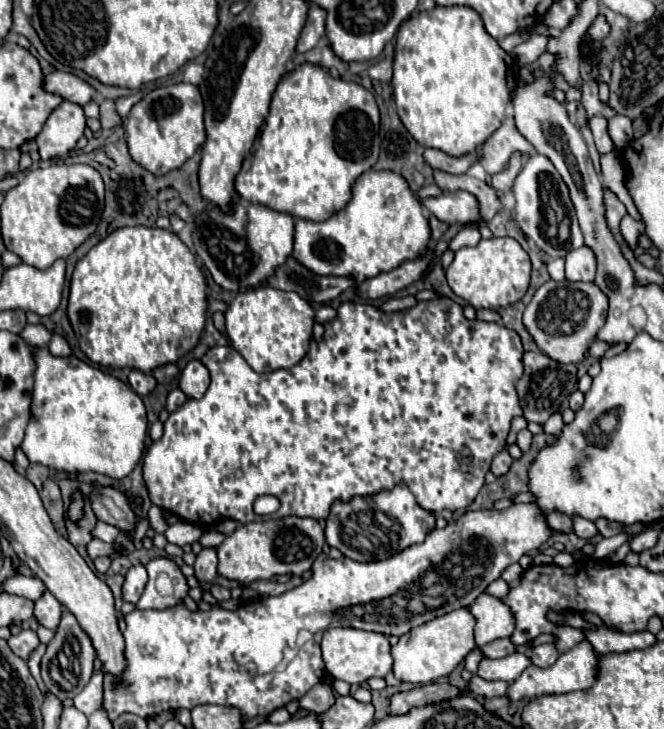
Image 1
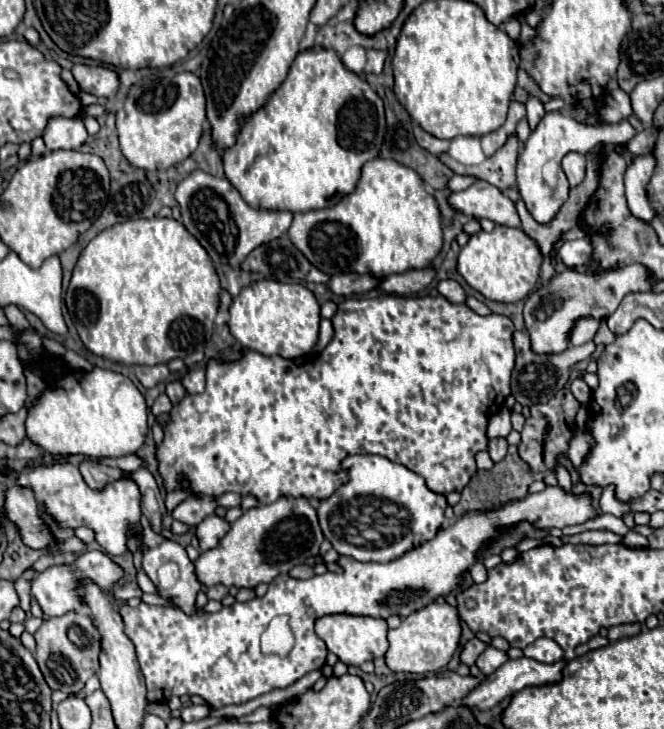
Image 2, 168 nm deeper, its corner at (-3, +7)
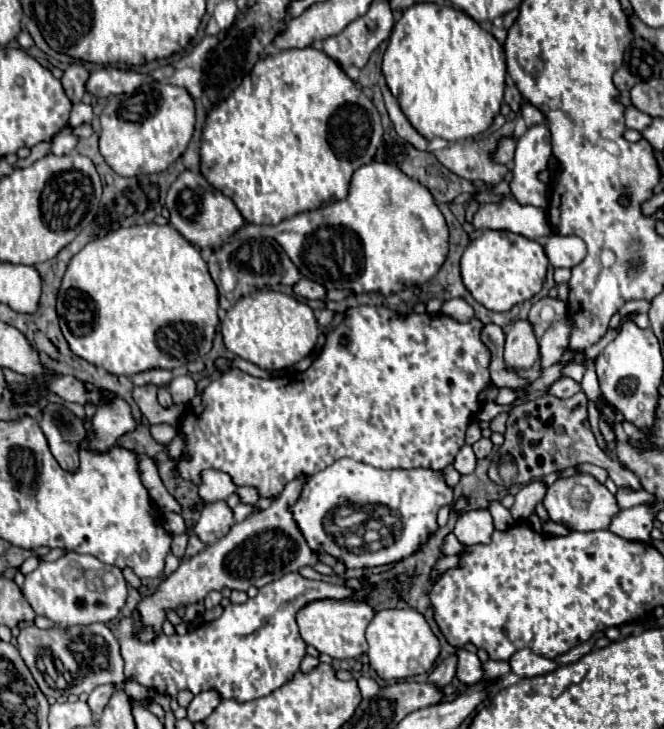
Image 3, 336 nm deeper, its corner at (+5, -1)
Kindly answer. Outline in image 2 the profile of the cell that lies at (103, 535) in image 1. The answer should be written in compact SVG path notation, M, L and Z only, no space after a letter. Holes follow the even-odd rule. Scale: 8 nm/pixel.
M78 527L78 529L74 531L74 535L76 535L80 541L84 541L86 549L98 549L98 545L96 545L96 541L94 541L92 529L88 529L88 527Z

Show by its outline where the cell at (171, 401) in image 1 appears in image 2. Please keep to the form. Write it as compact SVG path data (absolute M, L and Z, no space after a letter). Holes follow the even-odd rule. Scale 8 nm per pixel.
M178 381L176 383L166 383L166 395L172 401L172 405L178 405L186 397L186 391L184 391L182 383L178 383Z

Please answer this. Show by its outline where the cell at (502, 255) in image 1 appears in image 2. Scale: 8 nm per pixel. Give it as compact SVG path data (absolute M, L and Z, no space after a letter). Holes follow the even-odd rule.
M496 225L490 233L478 231L468 239L458 257L458 273L472 289L480 291L486 299L516 303L536 287L542 261L544 255L538 249L538 243L522 229Z

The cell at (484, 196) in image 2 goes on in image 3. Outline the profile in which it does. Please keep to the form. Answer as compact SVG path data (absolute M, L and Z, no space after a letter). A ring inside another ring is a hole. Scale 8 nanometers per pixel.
M512 197L504 199L502 203L480 205L474 215L474 227L510 231L532 241L540 241L550 233L548 213L544 209L532 205L522 207Z

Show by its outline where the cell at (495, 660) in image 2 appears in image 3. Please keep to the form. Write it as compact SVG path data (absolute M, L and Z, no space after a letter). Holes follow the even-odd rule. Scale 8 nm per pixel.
M458 649L458 671L456 671L456 677L464 685L478 683L484 677L484 669L482 669L482 663L476 657L476 653L468 653L466 649Z

